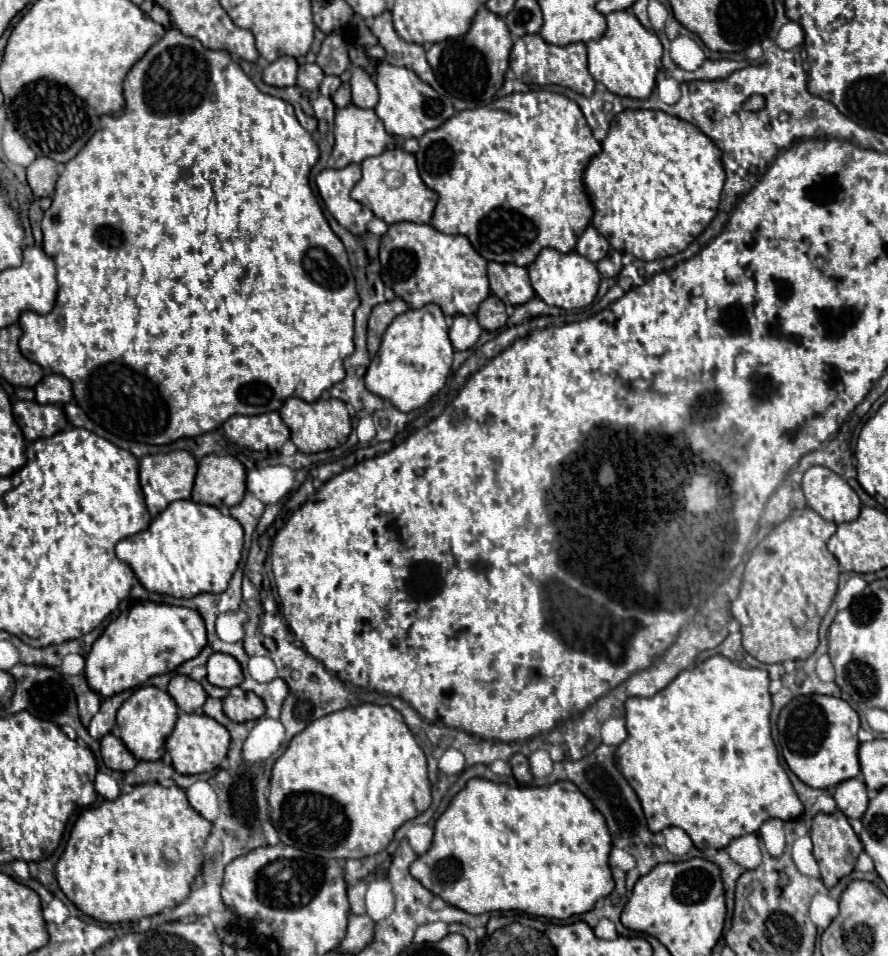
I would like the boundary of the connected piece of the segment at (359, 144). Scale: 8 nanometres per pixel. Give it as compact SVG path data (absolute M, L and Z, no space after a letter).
M348 105L348 107L336 111L334 137L336 137L336 145L332 151L332 167L334 169L342 169L350 163L360 165L364 159L376 157L386 149L386 145L390 141L390 135L384 131L384 125L376 117L376 113L372 109L360 109L356 105Z

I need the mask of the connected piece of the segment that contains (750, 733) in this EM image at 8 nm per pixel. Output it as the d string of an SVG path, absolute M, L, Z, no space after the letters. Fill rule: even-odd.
M714 655L714 657L706 659L704 663L692 667L688 671L682 671L666 689L662 689L654 697L646 697L646 699L644 697L630 697L626 701L628 739L616 749L616 763L618 763L620 773L628 779L630 787L636 791L652 833L658 833L666 827L680 827L690 835L692 843L698 849L706 849L706 847L724 849L724 847L728 847L728 843L732 839L748 835L748 833L756 833L762 827L762 823L768 819L776 817L782 821L790 821L790 819L798 819L802 815L804 805L800 803L784 767L778 761L778 751L776 751L772 735L770 735L770 711L772 711L772 699L770 699L770 691L768 691L768 671L754 669L754 667L750 667L750 669L740 667L722 655Z

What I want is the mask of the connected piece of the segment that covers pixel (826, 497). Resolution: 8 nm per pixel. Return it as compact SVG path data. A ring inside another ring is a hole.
M810 467L802 477L802 489L820 517L834 523L854 521L860 513L860 497L856 491L828 467Z

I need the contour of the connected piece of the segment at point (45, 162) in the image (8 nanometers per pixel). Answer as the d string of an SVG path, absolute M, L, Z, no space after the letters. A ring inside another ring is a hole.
M36 157L28 167L28 185L36 197L50 197L58 179L56 161L48 157Z

